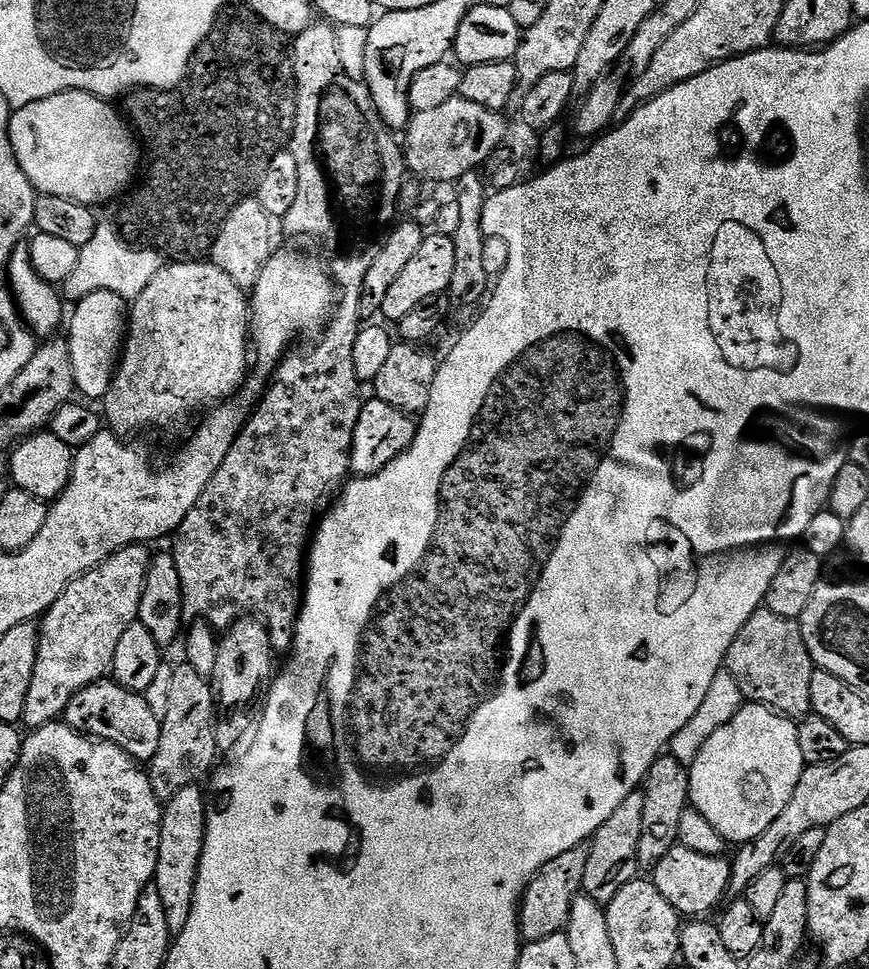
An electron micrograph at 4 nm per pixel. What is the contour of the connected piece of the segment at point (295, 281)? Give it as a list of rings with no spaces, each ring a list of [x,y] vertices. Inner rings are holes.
[[[276,250],[266,262],[258,282],[250,289],[250,348],[254,353],[255,371],[257,368],[265,378],[273,375],[276,365],[284,359],[299,336],[308,336],[316,331],[319,333],[327,325],[334,311],[334,285],[327,271],[317,268],[296,252]]]

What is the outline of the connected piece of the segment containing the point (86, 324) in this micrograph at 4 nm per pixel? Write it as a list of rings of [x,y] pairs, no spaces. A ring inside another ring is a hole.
[[[98,291],[75,301],[73,308],[76,309],[73,312],[71,309],[66,339],[72,359],[76,392],[79,395],[84,395],[85,397],[81,397],[85,401],[100,402],[110,390],[112,378],[116,375],[120,363],[129,318],[129,313],[126,311],[126,301],[123,296],[113,292]]]

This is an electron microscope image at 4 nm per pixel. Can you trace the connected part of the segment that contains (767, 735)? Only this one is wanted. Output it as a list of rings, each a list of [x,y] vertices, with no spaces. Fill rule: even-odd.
[[[745,703],[694,758],[688,774],[691,807],[697,808],[725,840],[736,846],[746,844],[786,810],[805,767],[796,724],[764,704]]]

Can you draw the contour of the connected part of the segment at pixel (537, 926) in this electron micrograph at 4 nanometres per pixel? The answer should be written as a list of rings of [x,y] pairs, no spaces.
[[[590,843],[579,844],[566,850],[566,854],[558,854],[554,862],[547,864],[528,883],[524,899],[520,902],[520,935],[527,943],[542,942],[542,938],[550,938],[550,934],[558,934],[567,929],[570,910],[584,887],[586,862],[589,859]]]

